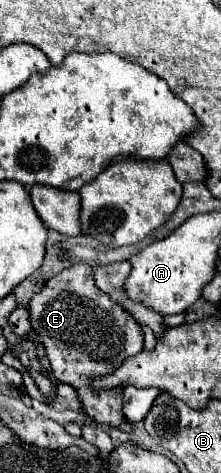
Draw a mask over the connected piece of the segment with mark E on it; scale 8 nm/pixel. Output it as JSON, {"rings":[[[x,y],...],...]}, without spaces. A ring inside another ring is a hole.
{"rings":[[[86,264],[70,266],[58,276],[50,278],[46,286],[34,294],[26,308],[30,312],[32,332],[42,342],[56,380],[70,384],[80,392],[86,416],[94,418],[98,424],[110,424],[128,430],[120,404],[122,386],[118,390],[108,390],[94,396],[88,378],[114,372],[114,368],[118,368],[126,358],[144,348],[144,338],[134,318],[116,302],[112,302],[108,294],[96,288],[92,270]]]}

